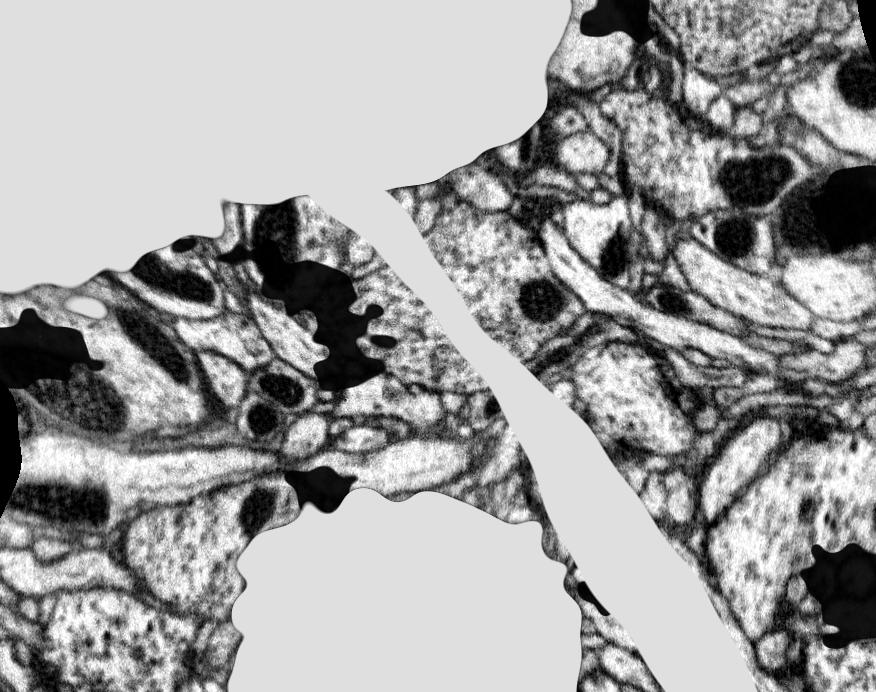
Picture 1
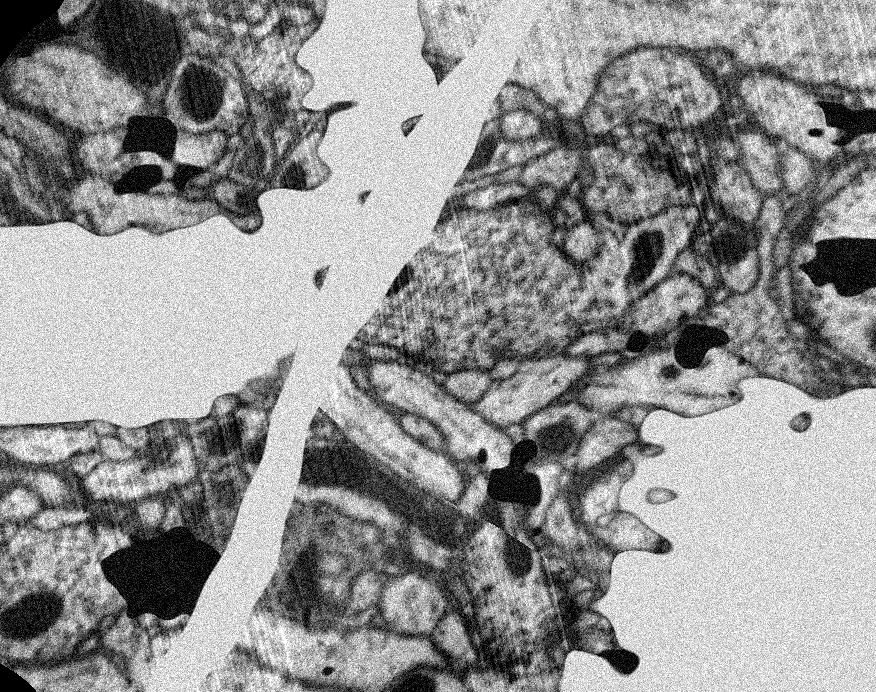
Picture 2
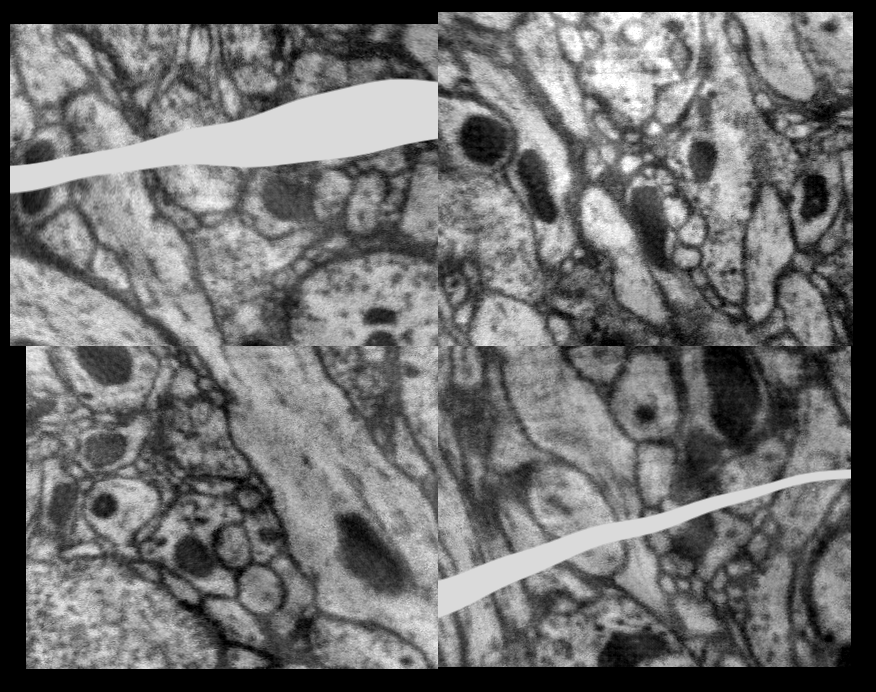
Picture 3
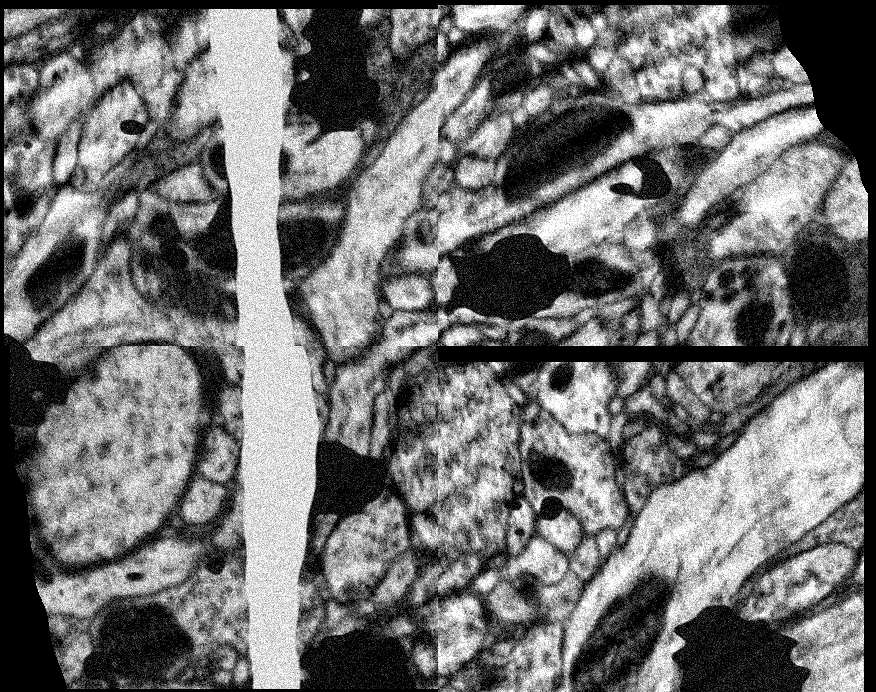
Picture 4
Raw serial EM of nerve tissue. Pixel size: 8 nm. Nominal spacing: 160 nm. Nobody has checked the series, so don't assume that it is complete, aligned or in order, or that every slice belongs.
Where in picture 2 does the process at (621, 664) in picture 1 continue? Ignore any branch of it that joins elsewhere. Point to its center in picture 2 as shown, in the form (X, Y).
(45, 447)

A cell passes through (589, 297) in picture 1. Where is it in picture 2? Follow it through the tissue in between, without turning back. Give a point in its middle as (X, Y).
(120, 214)

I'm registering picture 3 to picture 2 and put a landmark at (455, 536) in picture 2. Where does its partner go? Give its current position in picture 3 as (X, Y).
(730, 417)

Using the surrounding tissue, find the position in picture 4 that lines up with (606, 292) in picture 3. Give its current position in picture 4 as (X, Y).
(417, 86)

